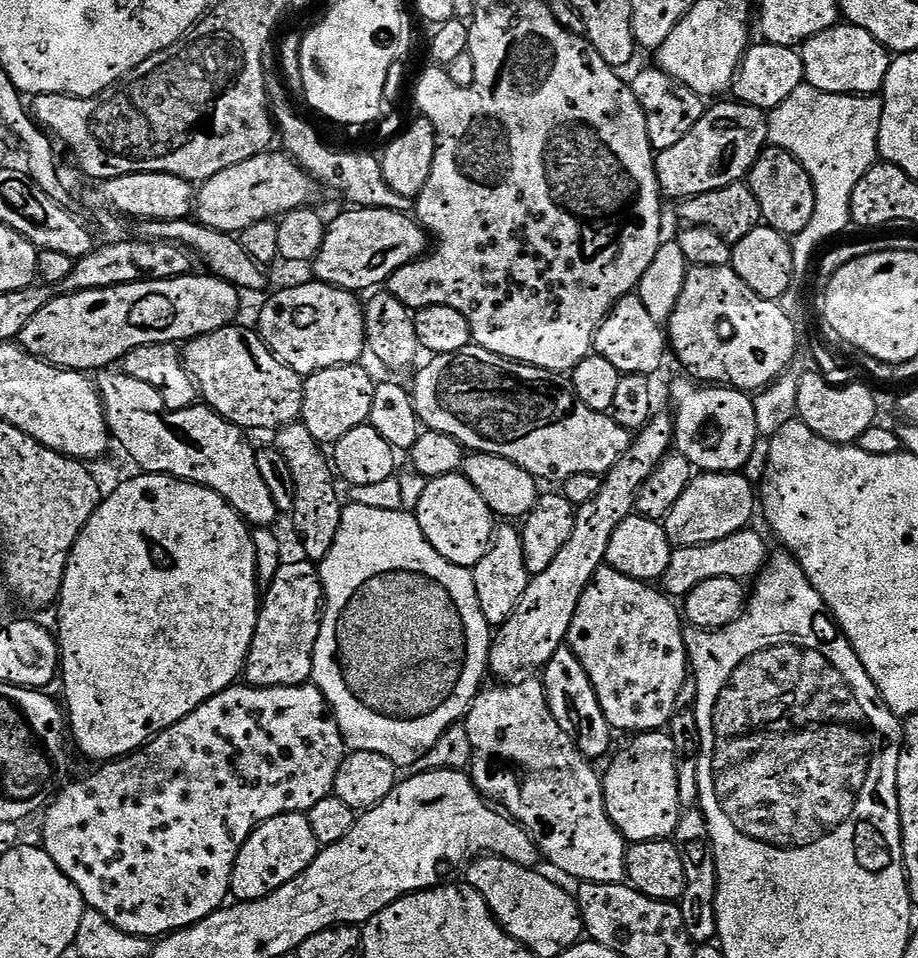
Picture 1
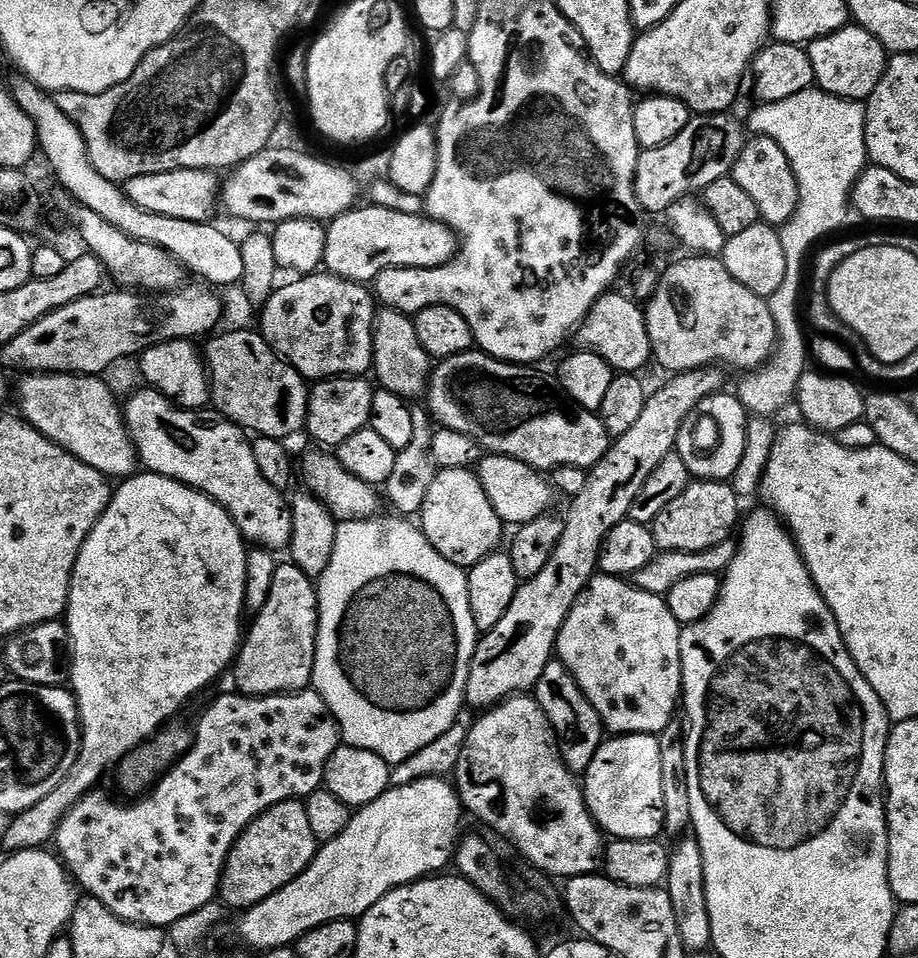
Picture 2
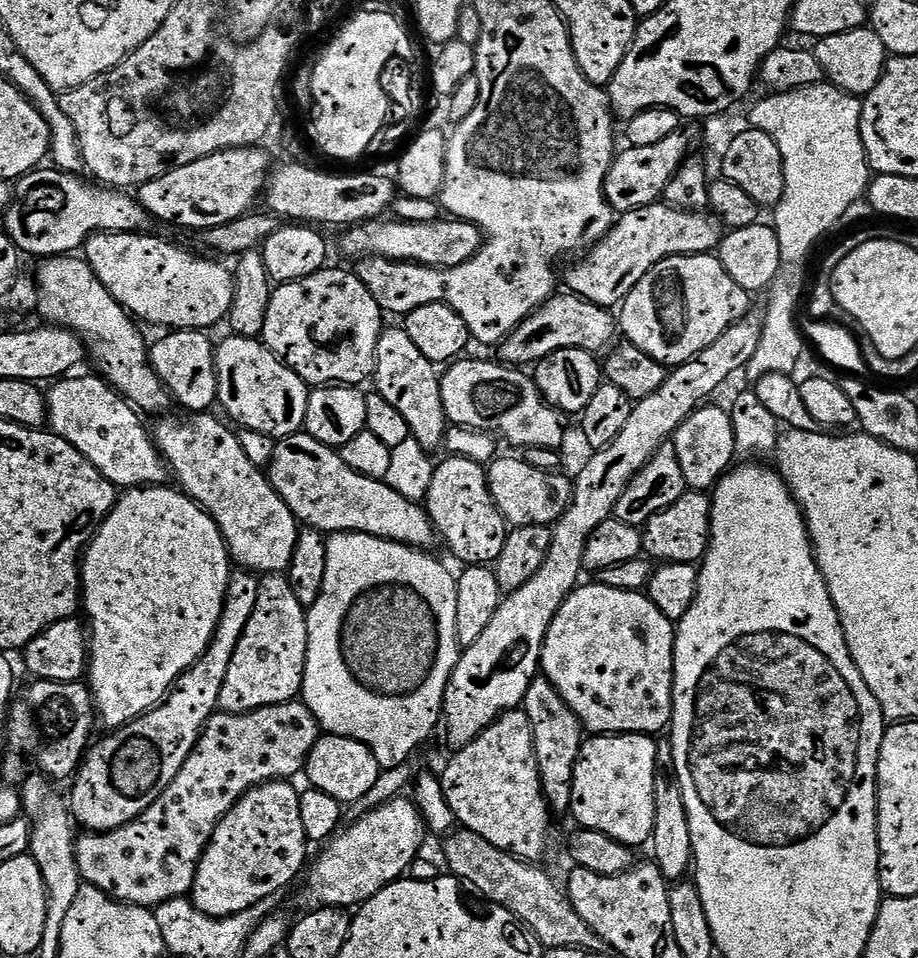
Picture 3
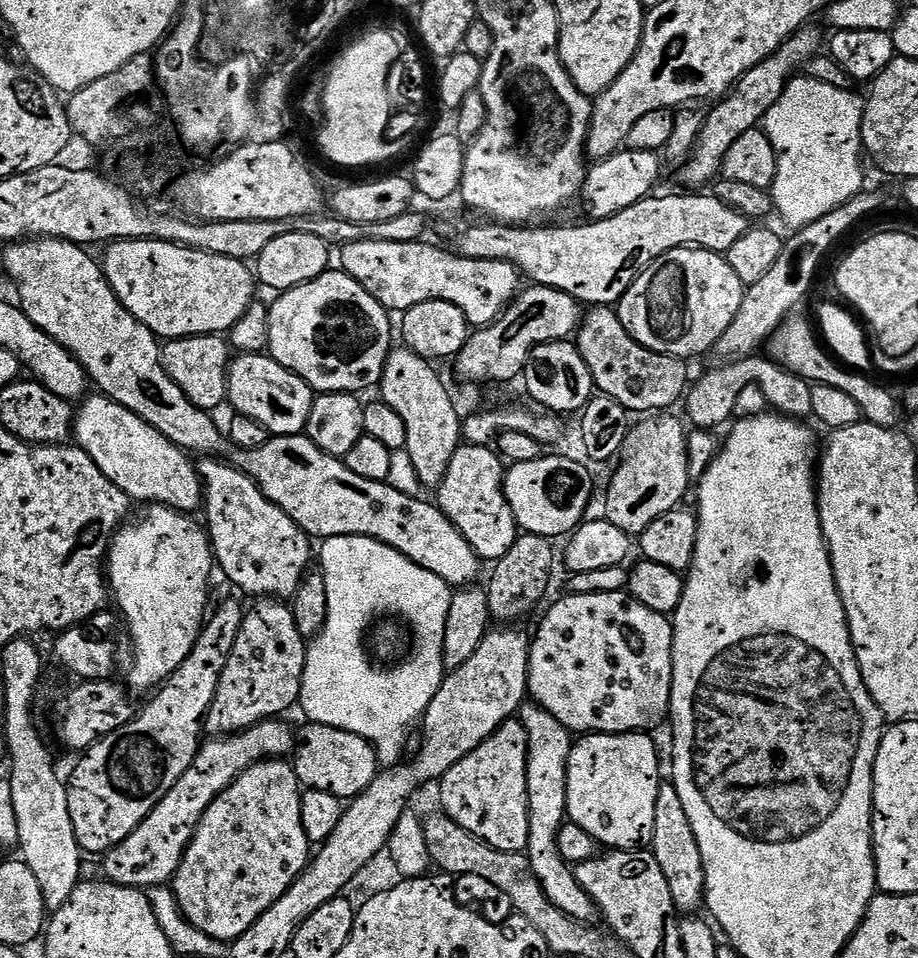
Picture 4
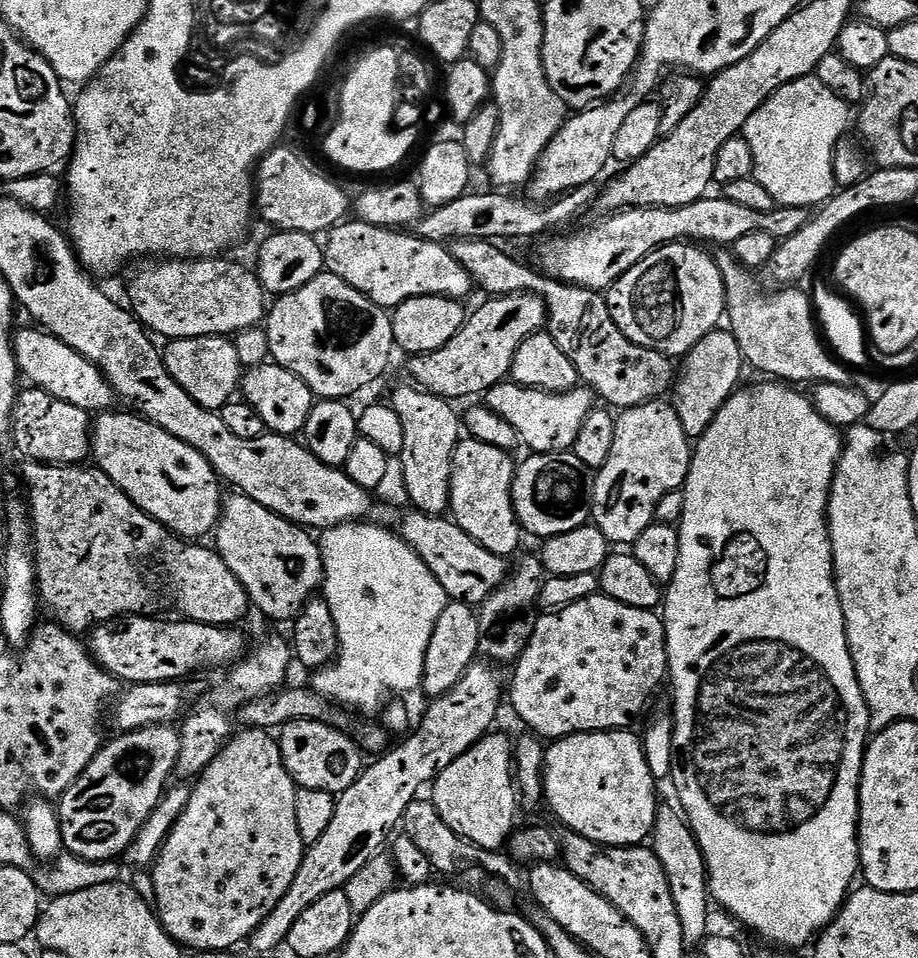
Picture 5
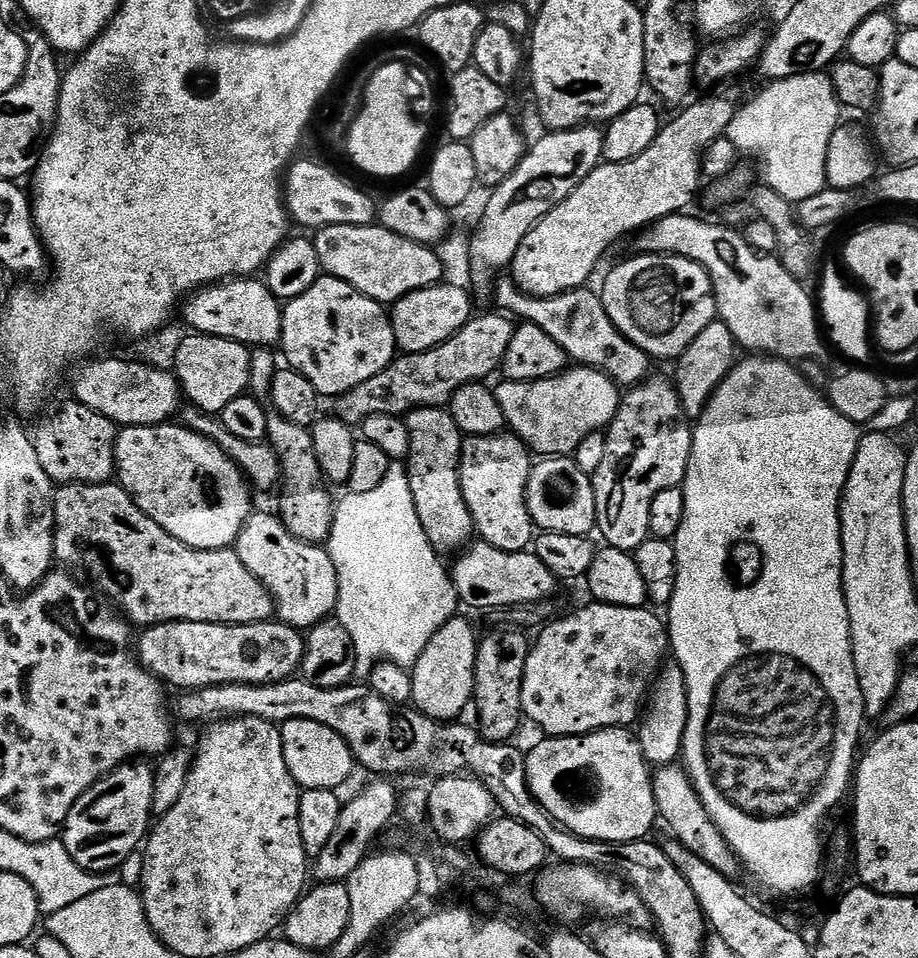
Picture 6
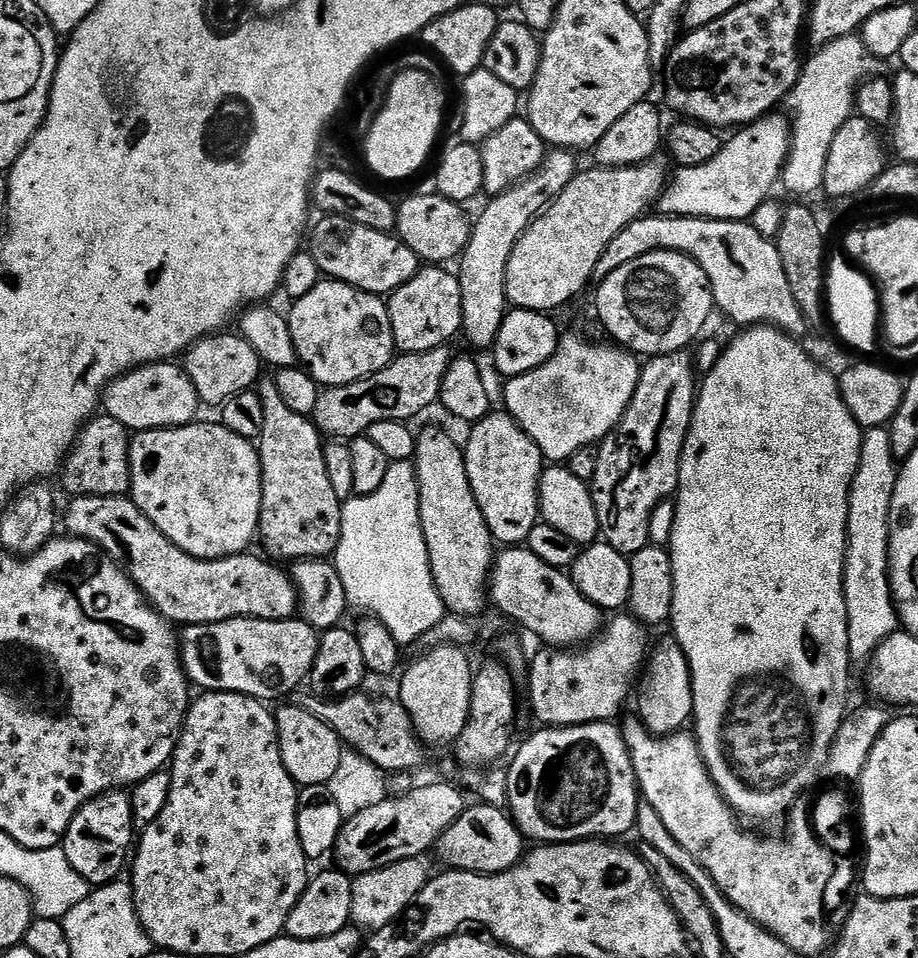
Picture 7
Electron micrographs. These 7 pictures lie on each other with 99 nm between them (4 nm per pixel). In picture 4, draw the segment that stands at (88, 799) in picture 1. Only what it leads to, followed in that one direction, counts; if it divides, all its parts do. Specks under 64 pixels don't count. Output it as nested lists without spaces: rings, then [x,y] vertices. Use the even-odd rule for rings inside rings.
[[[284,718],[264,720],[262,723],[254,725],[253,728],[247,728],[245,732],[236,733],[235,736],[223,735],[219,738],[212,738],[207,742],[201,743],[200,749],[196,752],[194,762],[190,762],[186,774],[182,774],[182,778],[178,778],[178,782],[174,782],[174,786],[165,794],[162,802],[158,802],[158,806],[154,806],[152,813],[125,840],[108,852],[103,853],[103,875],[111,883],[121,884],[127,888],[145,890],[150,887],[167,885],[172,877],[176,875],[178,866],[184,857],[184,851],[188,848],[188,843],[192,840],[194,830],[198,826],[202,814],[206,814],[210,802],[214,802],[214,798],[218,798],[218,794],[222,794],[227,790],[229,785],[245,769],[254,766],[259,760],[288,758],[293,755],[297,733],[294,731],[294,728],[292,732],[291,726],[286,721],[287,719]]]

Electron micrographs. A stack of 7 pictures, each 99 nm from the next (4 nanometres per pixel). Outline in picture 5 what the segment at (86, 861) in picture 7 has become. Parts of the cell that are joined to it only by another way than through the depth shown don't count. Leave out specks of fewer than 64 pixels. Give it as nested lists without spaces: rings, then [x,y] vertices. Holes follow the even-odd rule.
[[[156,724],[153,728],[116,734],[113,737],[58,800],[63,847],[71,855],[83,860],[116,860],[123,857],[140,827],[158,806],[176,771],[180,754],[180,733],[175,727]]]

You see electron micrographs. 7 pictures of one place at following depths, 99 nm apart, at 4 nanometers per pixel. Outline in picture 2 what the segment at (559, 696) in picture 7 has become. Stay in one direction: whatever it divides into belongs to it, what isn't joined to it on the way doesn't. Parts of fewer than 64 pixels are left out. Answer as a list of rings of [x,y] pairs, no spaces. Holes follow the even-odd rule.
[[[597,574],[588,582],[584,593],[574,602],[556,640],[555,655],[576,679],[582,694],[594,706],[600,722],[612,734],[655,736],[667,728],[677,715],[682,700],[684,675],[680,665],[682,625],[670,614],[663,595],[640,590],[619,576]]]

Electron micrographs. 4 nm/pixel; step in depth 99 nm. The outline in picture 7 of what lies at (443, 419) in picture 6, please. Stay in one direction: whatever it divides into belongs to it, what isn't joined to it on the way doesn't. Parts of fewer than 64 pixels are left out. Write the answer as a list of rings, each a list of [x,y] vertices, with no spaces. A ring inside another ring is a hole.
[[[428,428],[417,435],[414,463],[420,521],[438,594],[451,615],[479,617],[484,604],[486,608],[484,595],[488,590],[488,577],[492,575],[494,541],[486,526],[486,518],[482,518],[482,510],[478,510],[478,502],[466,474],[464,449],[459,443],[456,445],[450,433],[440,428]]]

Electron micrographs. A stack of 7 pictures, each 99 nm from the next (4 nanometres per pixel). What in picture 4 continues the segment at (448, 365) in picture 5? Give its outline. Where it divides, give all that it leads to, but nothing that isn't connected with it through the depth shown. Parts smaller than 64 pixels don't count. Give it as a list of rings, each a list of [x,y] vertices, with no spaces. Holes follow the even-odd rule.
[[[526,288],[494,323],[477,327],[469,335],[460,353],[454,357],[456,372],[462,379],[472,384],[504,384],[515,376],[516,379],[523,377],[526,362],[535,348],[555,340],[568,340],[579,329],[582,308],[573,296],[557,288]]]

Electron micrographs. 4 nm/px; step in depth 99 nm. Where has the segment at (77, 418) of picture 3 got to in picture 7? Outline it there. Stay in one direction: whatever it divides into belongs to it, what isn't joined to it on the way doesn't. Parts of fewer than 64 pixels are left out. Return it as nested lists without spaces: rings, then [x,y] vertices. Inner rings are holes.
[[[193,422],[181,428],[159,428],[149,432],[137,432],[132,436],[130,446],[130,470],[132,471],[132,490],[130,498],[140,507],[142,514],[154,522],[170,542],[174,542],[186,554],[197,556],[199,560],[221,560],[223,556],[239,556],[249,551],[248,543],[258,536],[260,526],[260,511],[262,510],[262,466],[260,465],[260,453],[257,445],[251,440],[242,438],[230,430],[226,430],[219,422],[213,424],[200,424]]]

